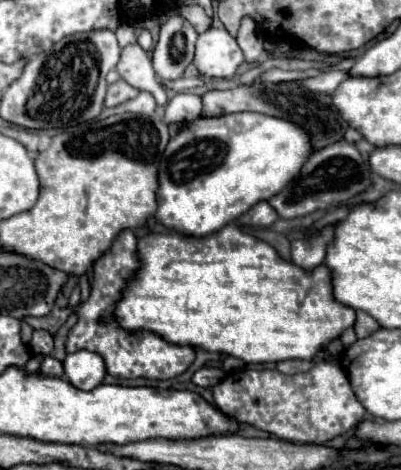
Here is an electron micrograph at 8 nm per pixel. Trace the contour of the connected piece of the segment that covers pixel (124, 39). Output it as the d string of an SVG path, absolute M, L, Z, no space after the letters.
M122 24L118 30L116 30L116 36L118 36L118 42L120 46L128 46L128 44L134 44L136 42L136 36L134 36L134 26L128 26L128 24Z

